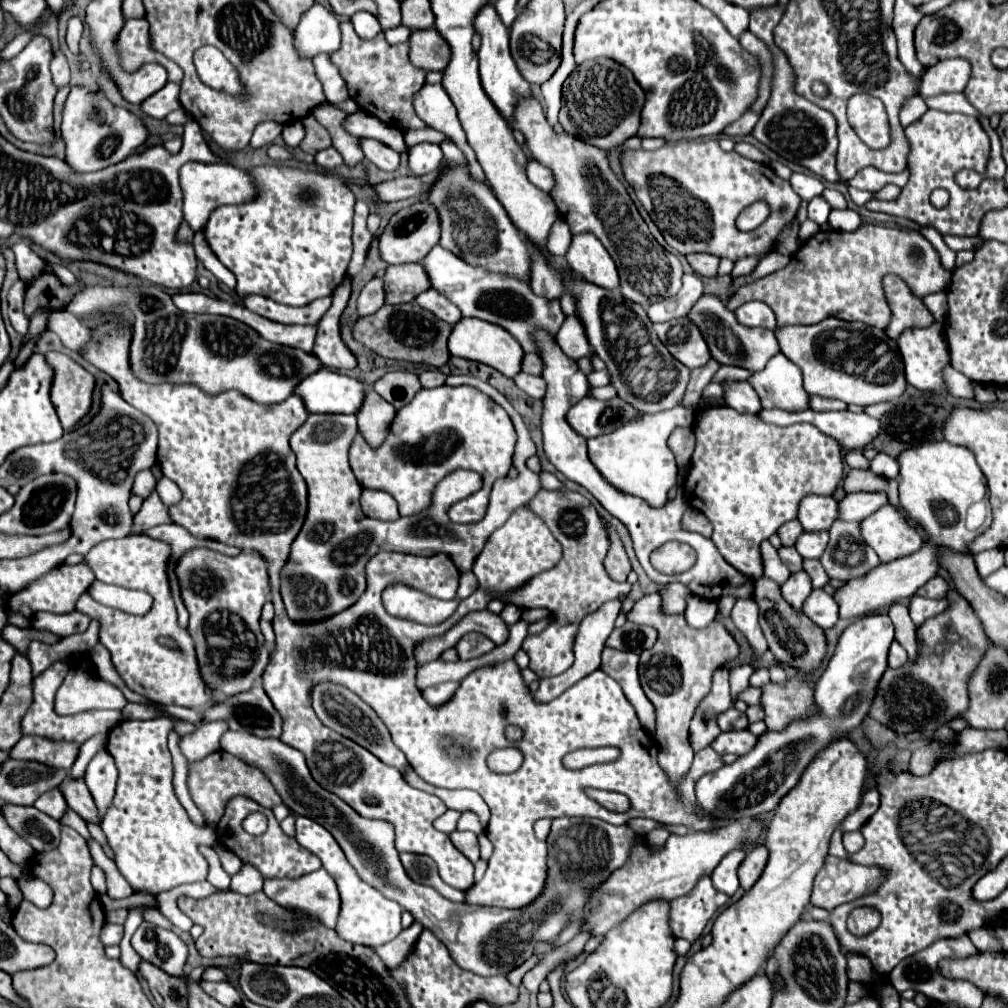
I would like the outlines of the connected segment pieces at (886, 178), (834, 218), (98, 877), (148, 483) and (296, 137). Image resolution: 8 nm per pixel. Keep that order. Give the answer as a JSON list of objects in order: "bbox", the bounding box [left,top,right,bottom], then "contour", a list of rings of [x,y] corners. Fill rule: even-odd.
[{"bbox":[848,168,910,192],"contour":[[[864,168],[848,184],[854,186],[854,188],[860,188],[860,190],[876,192],[876,190],[880,190],[886,184],[896,184],[896,186],[902,188],[908,182],[908,176],[910,176],[910,170],[908,168],[902,170],[900,174],[884,174],[884,172],[876,170],[876,168]]]},{"bbox":[828,208,862,232],"contour":[[[846,208],[846,210],[832,210],[830,218],[828,218],[828,224],[834,230],[840,230],[840,232],[852,232],[862,224],[862,220],[854,210]]]},{"bbox":[92,866,106,896],"contour":[[[92,866],[92,886],[100,896],[106,894],[106,874],[98,866]]]},{"bbox":[132,470,156,500],"contour":[[[142,470],[140,474],[136,474],[134,478],[134,486],[132,486],[132,496],[140,496],[142,500],[148,498],[156,488],[156,478],[150,470]]]},{"bbox":[282,120,306,148],"contour":[[[296,120],[296,122],[286,124],[284,130],[282,130],[282,138],[284,138],[284,142],[286,142],[288,146],[292,146],[292,148],[298,146],[298,144],[304,140],[304,134],[306,134],[306,130],[304,130],[302,120]]]}]

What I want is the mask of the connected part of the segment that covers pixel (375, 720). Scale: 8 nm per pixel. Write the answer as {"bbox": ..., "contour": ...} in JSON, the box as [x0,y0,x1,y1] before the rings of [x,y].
{"bbox":[312,684,410,774],"contour":[[[316,684],[312,688],[312,708],[314,708],[316,716],[322,720],[324,726],[328,726],[328,728],[336,730],[338,734],[342,734],[342,736],[354,740],[356,744],[364,746],[376,758],[380,758],[384,764],[398,768],[402,774],[406,774],[406,770],[410,768],[404,754],[390,740],[390,734],[388,734],[386,726],[382,724],[382,720],[354,692],[350,692],[350,690],[342,688],[342,686],[334,686],[334,684]]]}

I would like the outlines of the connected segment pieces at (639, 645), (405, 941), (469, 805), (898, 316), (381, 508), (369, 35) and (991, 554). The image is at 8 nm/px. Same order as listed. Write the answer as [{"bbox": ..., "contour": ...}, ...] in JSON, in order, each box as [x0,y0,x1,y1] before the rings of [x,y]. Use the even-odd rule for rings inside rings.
[{"bbox":[610,622,658,654],"contour":[[[626,622],[622,628],[616,628],[610,634],[610,648],[618,648],[618,650],[628,650],[634,654],[640,654],[646,648],[652,648],[656,642],[658,634],[656,628],[652,626],[642,626],[642,624],[632,624]]]},{"bbox":[373,921,422,968],"contour":[[[414,921],[410,928],[402,930],[394,940],[373,949],[378,952],[378,956],[382,958],[388,968],[400,968],[406,962],[406,958],[412,954],[414,946],[416,946],[416,940],[418,940],[422,930],[422,925]]]},{"bbox":[416,776,491,829],"contour":[[[416,776],[416,788],[422,788],[426,790],[428,794],[434,794],[438,796],[448,808],[452,810],[458,810],[458,812],[464,812],[464,810],[474,810],[478,816],[480,816],[480,822],[482,826],[486,829],[489,822],[491,812],[486,806],[486,802],[482,800],[482,796],[478,792],[472,792],[472,790],[448,790],[448,788],[436,788],[432,784],[426,784],[424,780],[420,780]]]},{"bbox":[882,274,932,338],"contour":[[[888,274],[882,278],[882,288],[886,294],[886,302],[892,310],[892,322],[888,326],[888,336],[898,338],[904,328],[924,328],[930,326],[932,314],[926,310],[920,298],[910,294],[910,288],[896,274]]]},{"bbox":[362,490,398,520],"contour":[[[362,490],[362,510],[364,514],[372,516],[372,518],[380,518],[380,520],[396,520],[398,514],[398,506],[396,500],[386,494],[386,492],[376,492],[376,490]]]},{"bbox":[350,12,382,40],"contour":[[[358,12],[358,14],[354,14],[350,22],[354,24],[354,30],[356,30],[356,34],[358,34],[362,40],[372,40],[372,38],[376,38],[376,36],[382,32],[378,20],[376,20],[372,14],[368,14],[368,12]]]},{"bbox":[974,548,1004,578],"contour":[[[992,548],[992,550],[984,550],[980,554],[974,556],[974,562],[978,566],[978,574],[982,578],[986,578],[988,574],[996,572],[1002,564],[1004,564],[1004,552],[1000,548]]]}]

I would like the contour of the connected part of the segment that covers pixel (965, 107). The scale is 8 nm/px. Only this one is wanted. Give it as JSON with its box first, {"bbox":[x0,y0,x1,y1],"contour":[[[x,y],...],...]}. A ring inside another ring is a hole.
{"bbox":[924,92,980,118],"contour":[[[962,92],[960,94],[938,94],[936,98],[924,98],[924,102],[928,102],[928,106],[936,110],[960,112],[972,118],[980,118],[980,112],[968,102],[968,98]]]}

